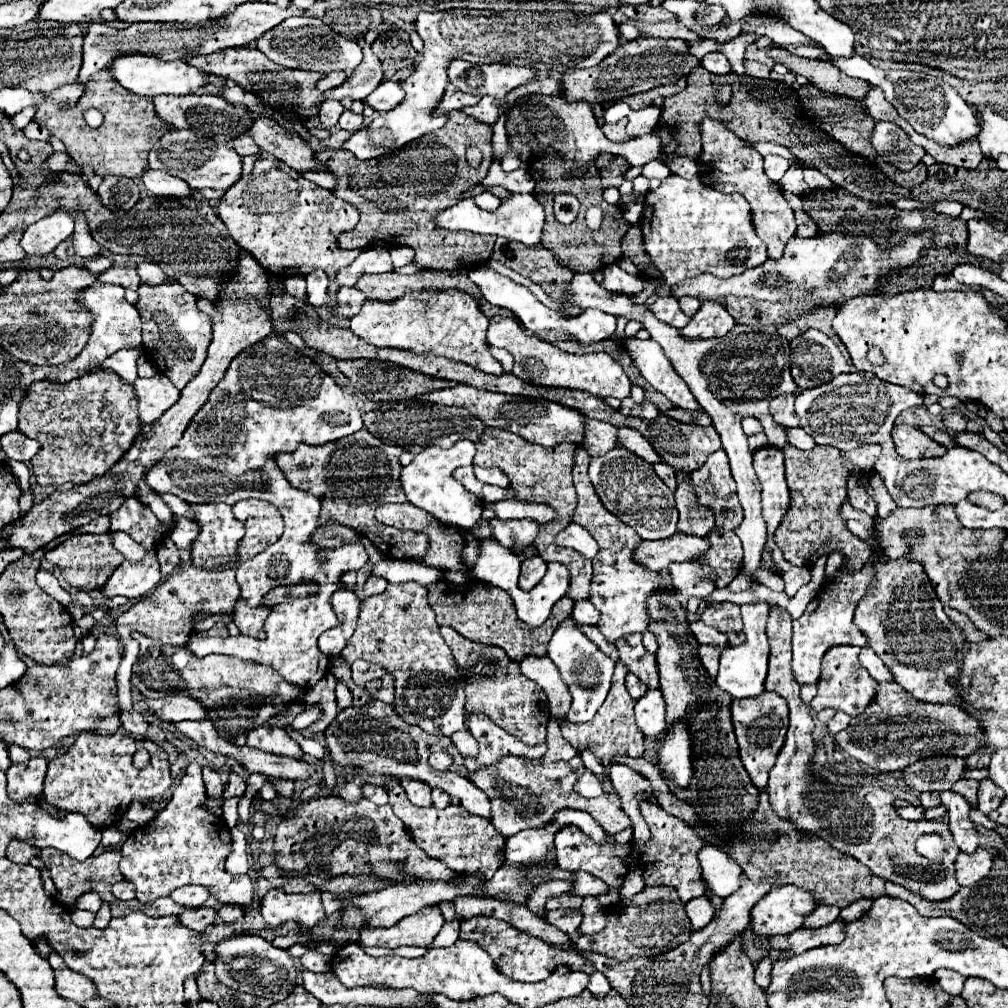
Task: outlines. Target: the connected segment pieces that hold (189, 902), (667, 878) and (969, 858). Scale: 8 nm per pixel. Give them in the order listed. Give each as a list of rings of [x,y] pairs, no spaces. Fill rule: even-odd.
[[[189,885],[189,887],[179,887],[171,893],[171,899],[181,905],[181,907],[203,907],[203,903],[209,899],[209,891],[205,891],[205,887],[197,887],[197,885]]]
[[[641,801],[641,815],[651,829],[651,841],[647,843],[647,853],[641,855],[643,861],[643,877],[649,887],[653,885],[669,885],[675,887],[679,899],[683,903],[705,893],[705,881],[701,879],[701,865],[697,863],[697,851],[705,845],[705,841],[697,835],[693,827],[683,823],[681,819],[669,815],[657,803]]]
[[[979,847],[979,851],[975,851],[973,855],[965,855],[965,853],[959,853],[957,857],[957,871],[955,871],[955,877],[957,877],[957,883],[959,885],[973,885],[975,881],[983,879],[989,869],[993,865],[993,855],[991,851]]]

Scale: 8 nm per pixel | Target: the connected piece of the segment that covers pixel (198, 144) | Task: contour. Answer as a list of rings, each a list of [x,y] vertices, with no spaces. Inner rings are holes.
[[[187,129],[167,131],[157,141],[157,147],[153,145],[153,149],[149,151],[149,167],[161,169],[173,177],[183,179],[185,183],[189,183],[191,189],[223,189],[223,191],[227,191],[241,179],[243,159],[227,143],[207,145],[207,141],[209,139],[199,139],[195,133],[191,133]]]

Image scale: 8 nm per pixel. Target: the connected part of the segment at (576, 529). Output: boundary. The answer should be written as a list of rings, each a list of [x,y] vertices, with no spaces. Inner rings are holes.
[[[569,523],[555,539],[555,543],[559,547],[569,547],[569,549],[575,549],[579,551],[581,555],[585,555],[587,559],[593,559],[593,555],[597,555],[599,547],[597,547],[597,541],[593,539],[593,535],[579,523]]]

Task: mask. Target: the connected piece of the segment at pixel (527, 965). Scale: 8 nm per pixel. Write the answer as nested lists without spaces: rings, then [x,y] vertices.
[[[489,917],[467,919],[465,923],[461,923],[461,939],[481,945],[491,955],[493,963],[497,965],[497,969],[503,975],[513,977],[513,979],[517,977],[517,981],[521,981],[521,983],[543,981],[557,965],[567,965],[571,971],[579,971],[585,965],[585,959],[577,951],[561,953],[555,947],[549,947],[541,939],[533,939],[533,937],[525,935],[523,931],[515,931],[509,923],[499,921],[499,919],[489,919]]]

